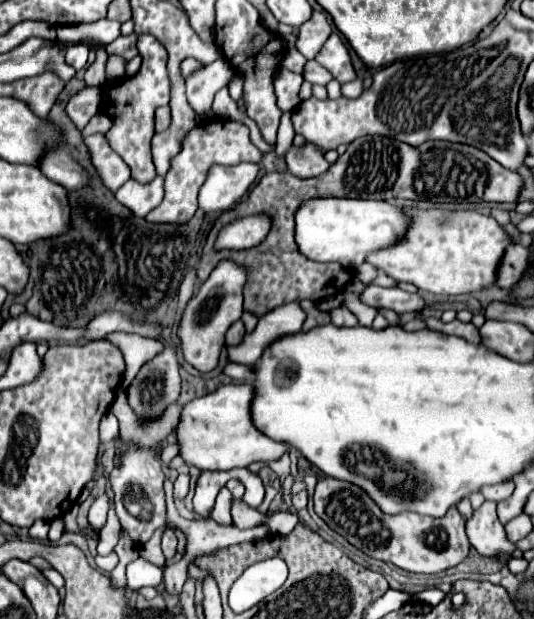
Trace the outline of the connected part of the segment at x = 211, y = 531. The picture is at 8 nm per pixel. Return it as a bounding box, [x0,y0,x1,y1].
[164,479,269,558]

